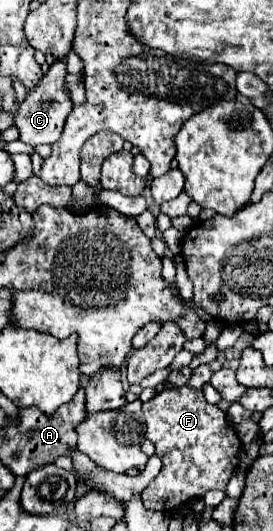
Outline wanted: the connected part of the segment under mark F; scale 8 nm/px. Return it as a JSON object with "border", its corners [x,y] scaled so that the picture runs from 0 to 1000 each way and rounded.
{"border":[[[758,687],[707,695],[700,714],[656,733],[612,733],[524,759],[538,793],[538,827],[568,838],[568,853],[597,868],[590,891],[516,925],[516,944],[553,962],[641,962],[766,921],[824,925],[853,887],[875,876],[883,827],[832,793],[824,774],[773,763],[744,748],[744,725],[773,714],[780,699]]]}

